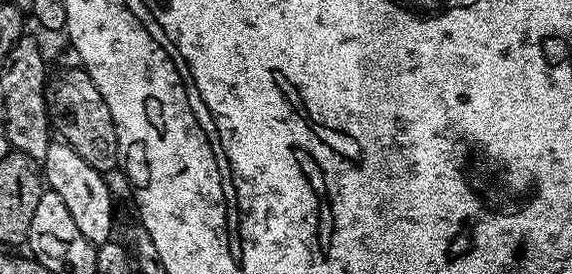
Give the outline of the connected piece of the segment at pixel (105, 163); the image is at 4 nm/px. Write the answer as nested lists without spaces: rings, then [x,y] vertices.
[[[74,67],[50,77],[47,86],[47,118],[50,127],[54,135],[62,143],[77,150],[79,157],[85,158],[93,170],[111,174],[121,164],[113,114],[109,114],[109,106],[105,106],[105,98],[101,98],[101,90],[97,90],[93,78],[89,78],[82,67]]]

